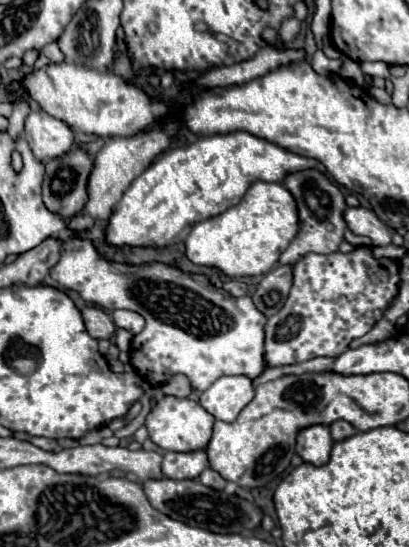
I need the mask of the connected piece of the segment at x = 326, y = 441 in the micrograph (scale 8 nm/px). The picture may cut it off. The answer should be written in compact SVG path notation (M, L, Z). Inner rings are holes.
M310 426L298 434L296 454L314 466L322 466L330 458L330 446L334 444L328 426Z

